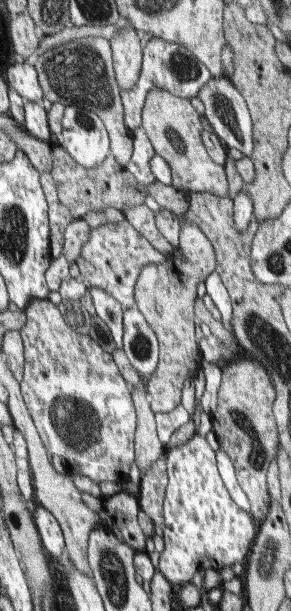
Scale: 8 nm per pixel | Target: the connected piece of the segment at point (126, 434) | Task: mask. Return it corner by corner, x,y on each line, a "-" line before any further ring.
32,300
24,310
24,326
19,332
23,339
24,375
20,382
21,394
31,419
47,451
64,460
69,474
86,475
96,483
114,481
119,485
128,481
130,465
134,463
134,429
137,429
137,413
134,413
130,387
106,353
92,337
80,335
65,323
61,312
52,302

